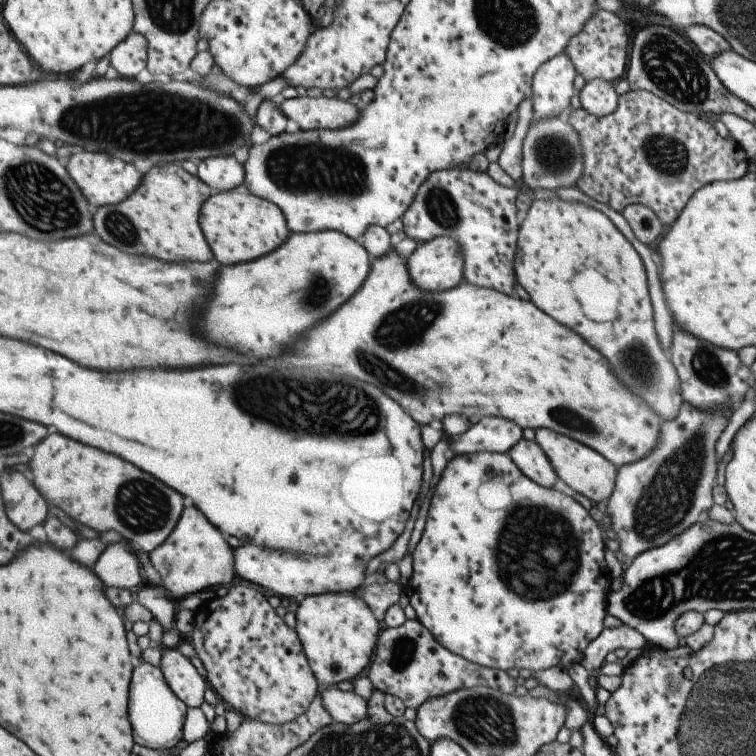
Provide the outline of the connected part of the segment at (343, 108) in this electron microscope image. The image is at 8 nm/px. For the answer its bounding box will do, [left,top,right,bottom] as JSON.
[276,95,359,131]

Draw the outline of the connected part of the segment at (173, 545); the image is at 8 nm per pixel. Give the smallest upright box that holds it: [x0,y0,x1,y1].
[148,498,234,600]

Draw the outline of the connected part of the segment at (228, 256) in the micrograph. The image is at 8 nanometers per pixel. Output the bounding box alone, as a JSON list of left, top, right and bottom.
[198,187,291,266]

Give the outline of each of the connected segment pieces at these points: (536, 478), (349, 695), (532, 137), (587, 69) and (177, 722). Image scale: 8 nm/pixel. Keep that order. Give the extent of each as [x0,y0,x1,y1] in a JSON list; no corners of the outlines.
[[509,438,556,488],[319,686,367,725],[521,117,583,190],[564,9,629,84],[129,662,186,751]]

